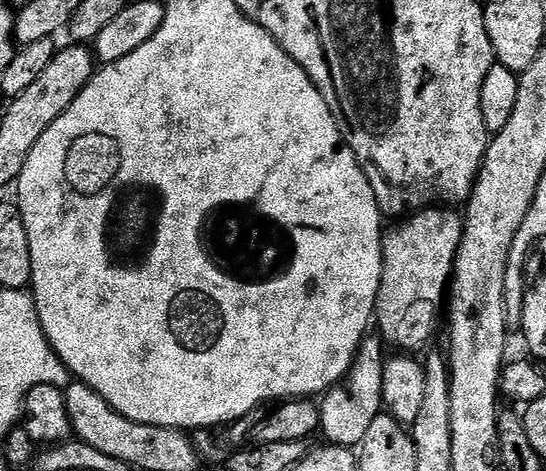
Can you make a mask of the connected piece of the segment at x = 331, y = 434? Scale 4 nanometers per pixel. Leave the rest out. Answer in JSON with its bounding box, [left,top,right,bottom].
[320,334,386,449]

